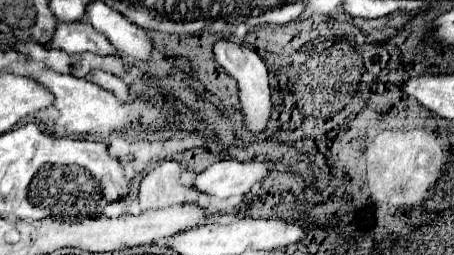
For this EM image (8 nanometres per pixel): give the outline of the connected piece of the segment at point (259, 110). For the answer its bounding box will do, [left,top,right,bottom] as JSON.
[214,40,270,132]

